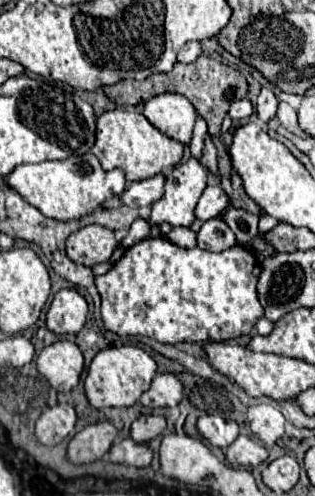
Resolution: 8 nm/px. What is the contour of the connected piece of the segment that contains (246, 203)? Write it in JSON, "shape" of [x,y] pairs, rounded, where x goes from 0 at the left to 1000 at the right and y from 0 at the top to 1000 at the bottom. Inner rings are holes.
{"shape":[[[737,351],[737,379],[743,379],[743,387],[737,387],[737,415],[743,419],[768,419],[768,423],[787,423],[800,431],[819,431],[825,427],[819,411],[775,387],[768,363],[756,359],[756,351]]]}

